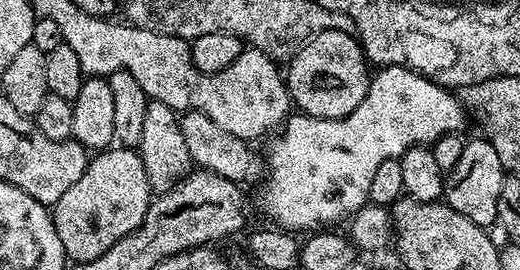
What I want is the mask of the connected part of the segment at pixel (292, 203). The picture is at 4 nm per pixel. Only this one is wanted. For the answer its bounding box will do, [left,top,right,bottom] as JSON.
[261,66,465,232]

